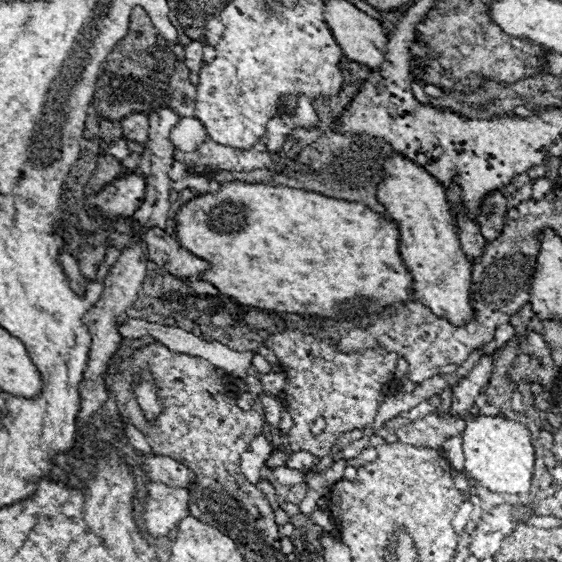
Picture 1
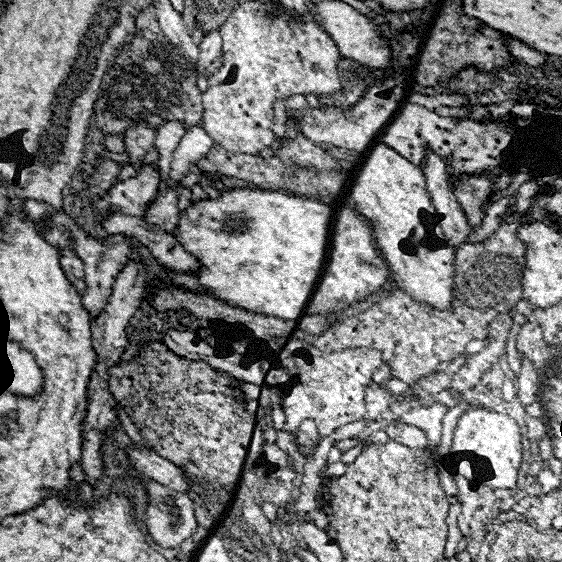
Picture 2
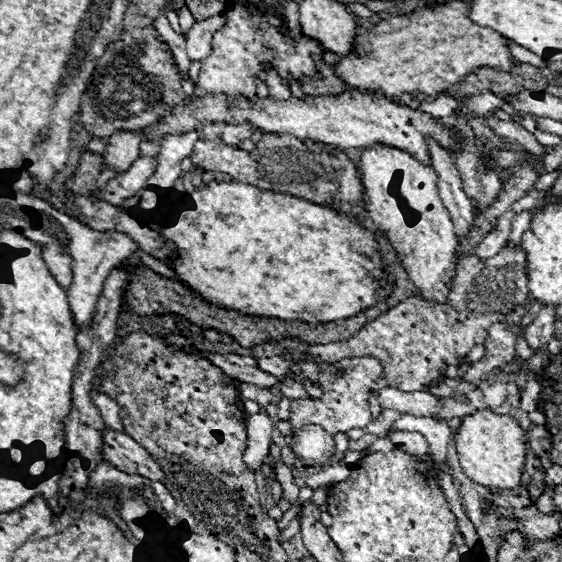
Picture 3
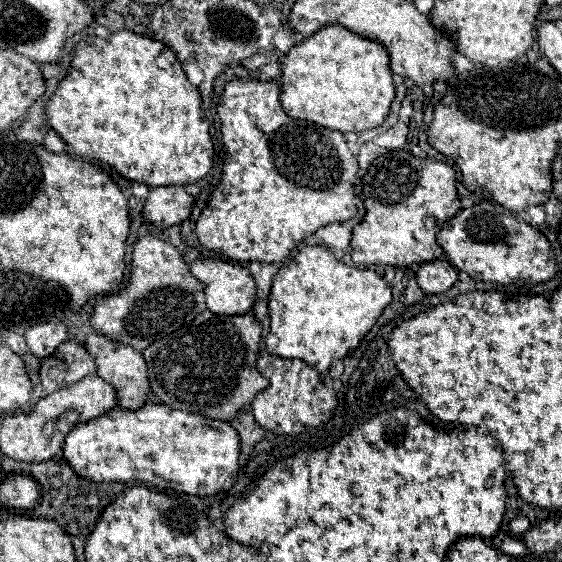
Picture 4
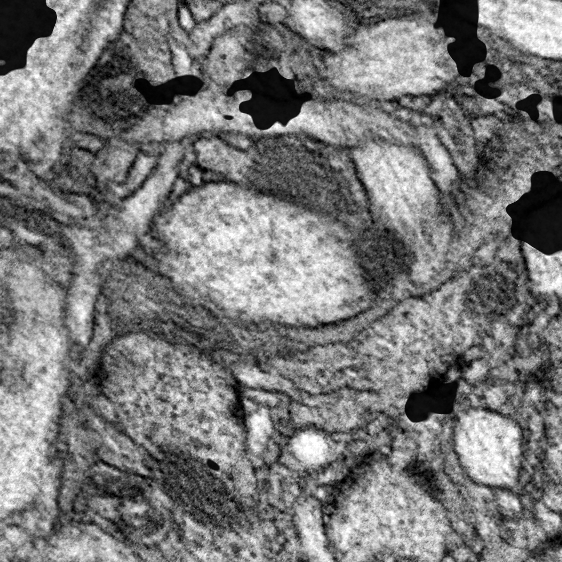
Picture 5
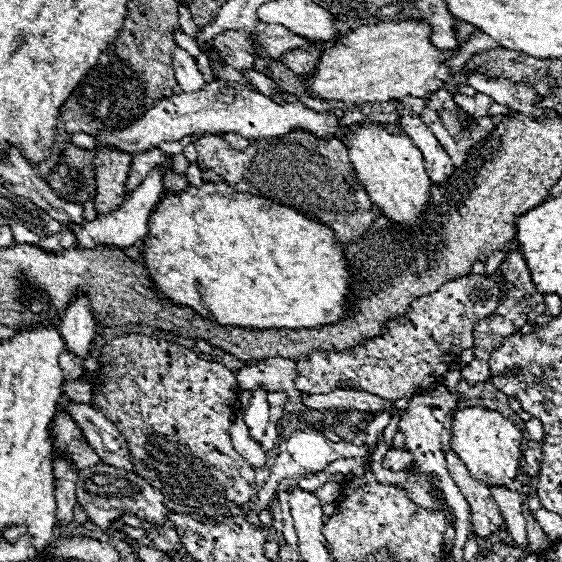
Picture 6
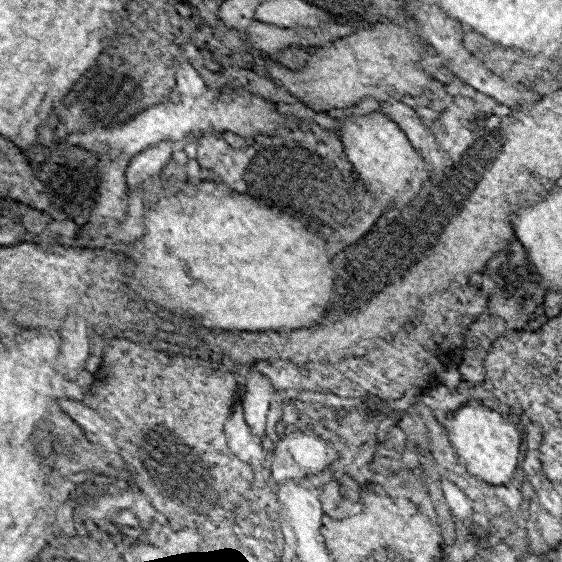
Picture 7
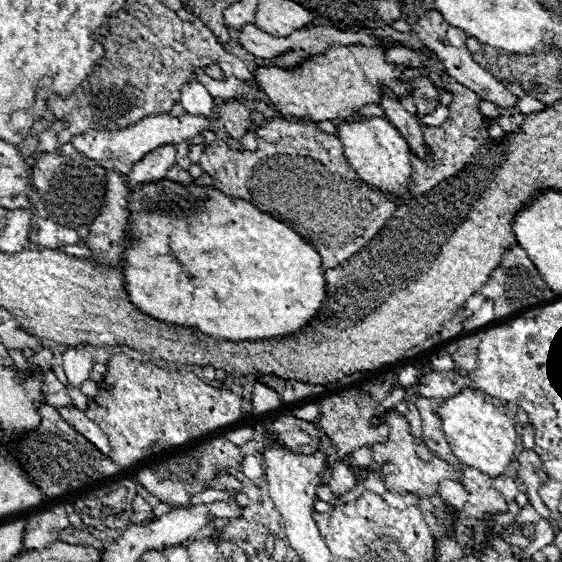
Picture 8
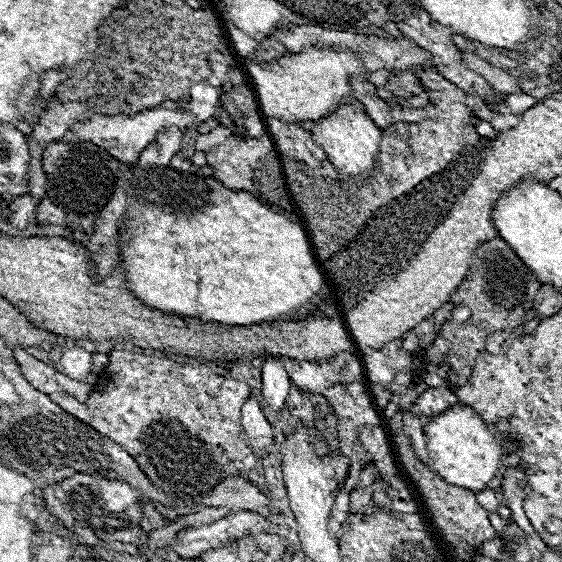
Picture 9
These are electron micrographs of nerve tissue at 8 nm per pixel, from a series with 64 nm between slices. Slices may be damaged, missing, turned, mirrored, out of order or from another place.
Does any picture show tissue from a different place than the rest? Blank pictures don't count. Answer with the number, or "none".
4

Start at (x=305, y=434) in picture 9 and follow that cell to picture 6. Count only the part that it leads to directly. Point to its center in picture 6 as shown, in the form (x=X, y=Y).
(x=307, y=512)

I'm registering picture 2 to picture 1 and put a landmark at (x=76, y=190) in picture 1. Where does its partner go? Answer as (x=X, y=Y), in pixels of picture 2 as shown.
(x=83, y=193)

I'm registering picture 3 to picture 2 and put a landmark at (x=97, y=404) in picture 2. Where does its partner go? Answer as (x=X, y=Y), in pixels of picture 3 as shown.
(x=87, y=399)

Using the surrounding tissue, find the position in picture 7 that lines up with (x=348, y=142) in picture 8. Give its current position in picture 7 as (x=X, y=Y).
(x=345, y=135)

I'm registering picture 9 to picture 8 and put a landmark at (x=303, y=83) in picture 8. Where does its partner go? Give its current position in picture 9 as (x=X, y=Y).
(x=286, y=82)

